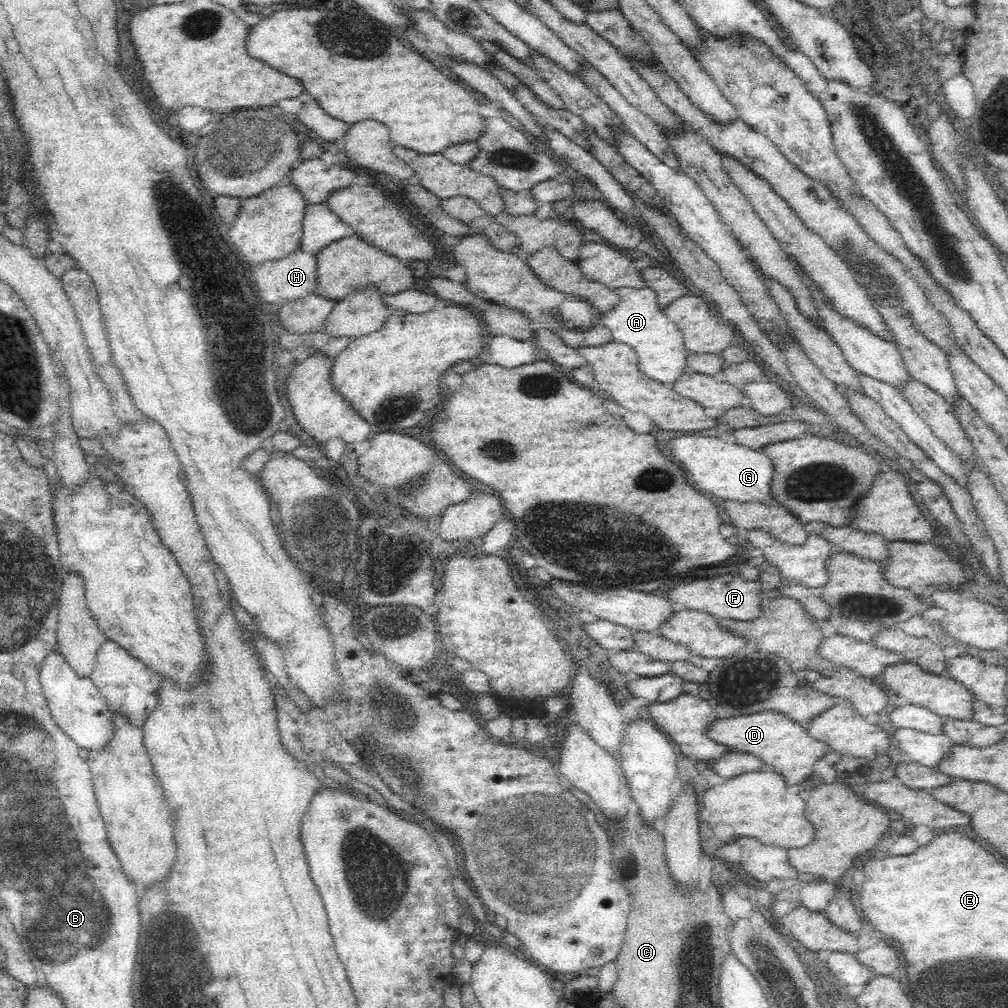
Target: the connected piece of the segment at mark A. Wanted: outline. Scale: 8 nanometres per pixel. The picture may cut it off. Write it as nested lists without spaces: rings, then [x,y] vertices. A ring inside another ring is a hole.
[[[652,287],[616,289],[622,297],[622,302],[617,307],[604,313],[602,322],[612,329],[612,336],[618,342],[632,345],[642,356],[642,368],[650,372],[656,380],[662,380],[667,385],[672,385],[680,380],[682,374],[691,370],[688,358],[692,352],[686,347],[682,329],[666,315],[666,308],[658,301],[658,291]]]

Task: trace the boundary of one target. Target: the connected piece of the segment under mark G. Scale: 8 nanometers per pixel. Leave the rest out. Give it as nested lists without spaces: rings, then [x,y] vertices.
[[[680,436],[672,442],[674,454],[684,462],[683,466],[692,472],[694,484],[698,484],[698,490],[713,497],[717,501],[736,500],[740,502],[758,501],[765,505],[775,504],[771,483],[776,471],[774,460],[769,458],[762,449],[748,448],[734,442],[731,438],[718,438],[718,436]]]

